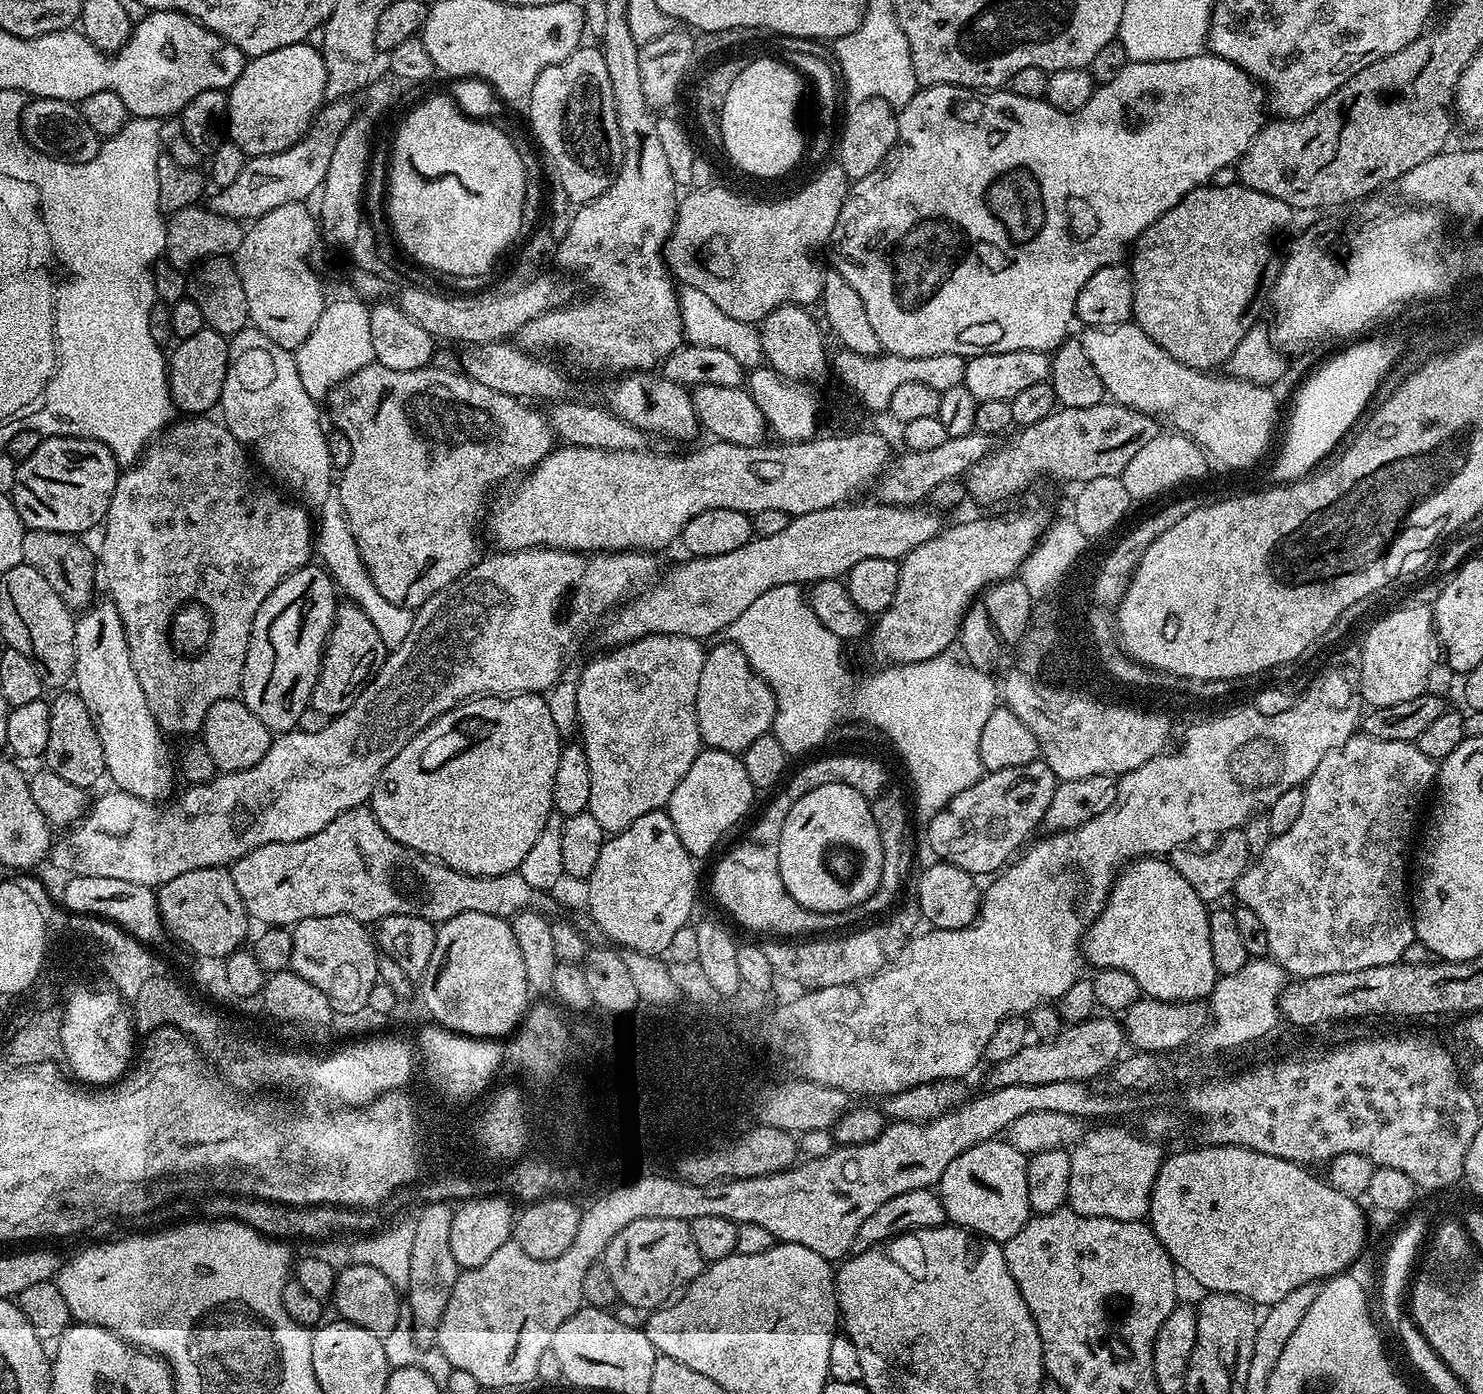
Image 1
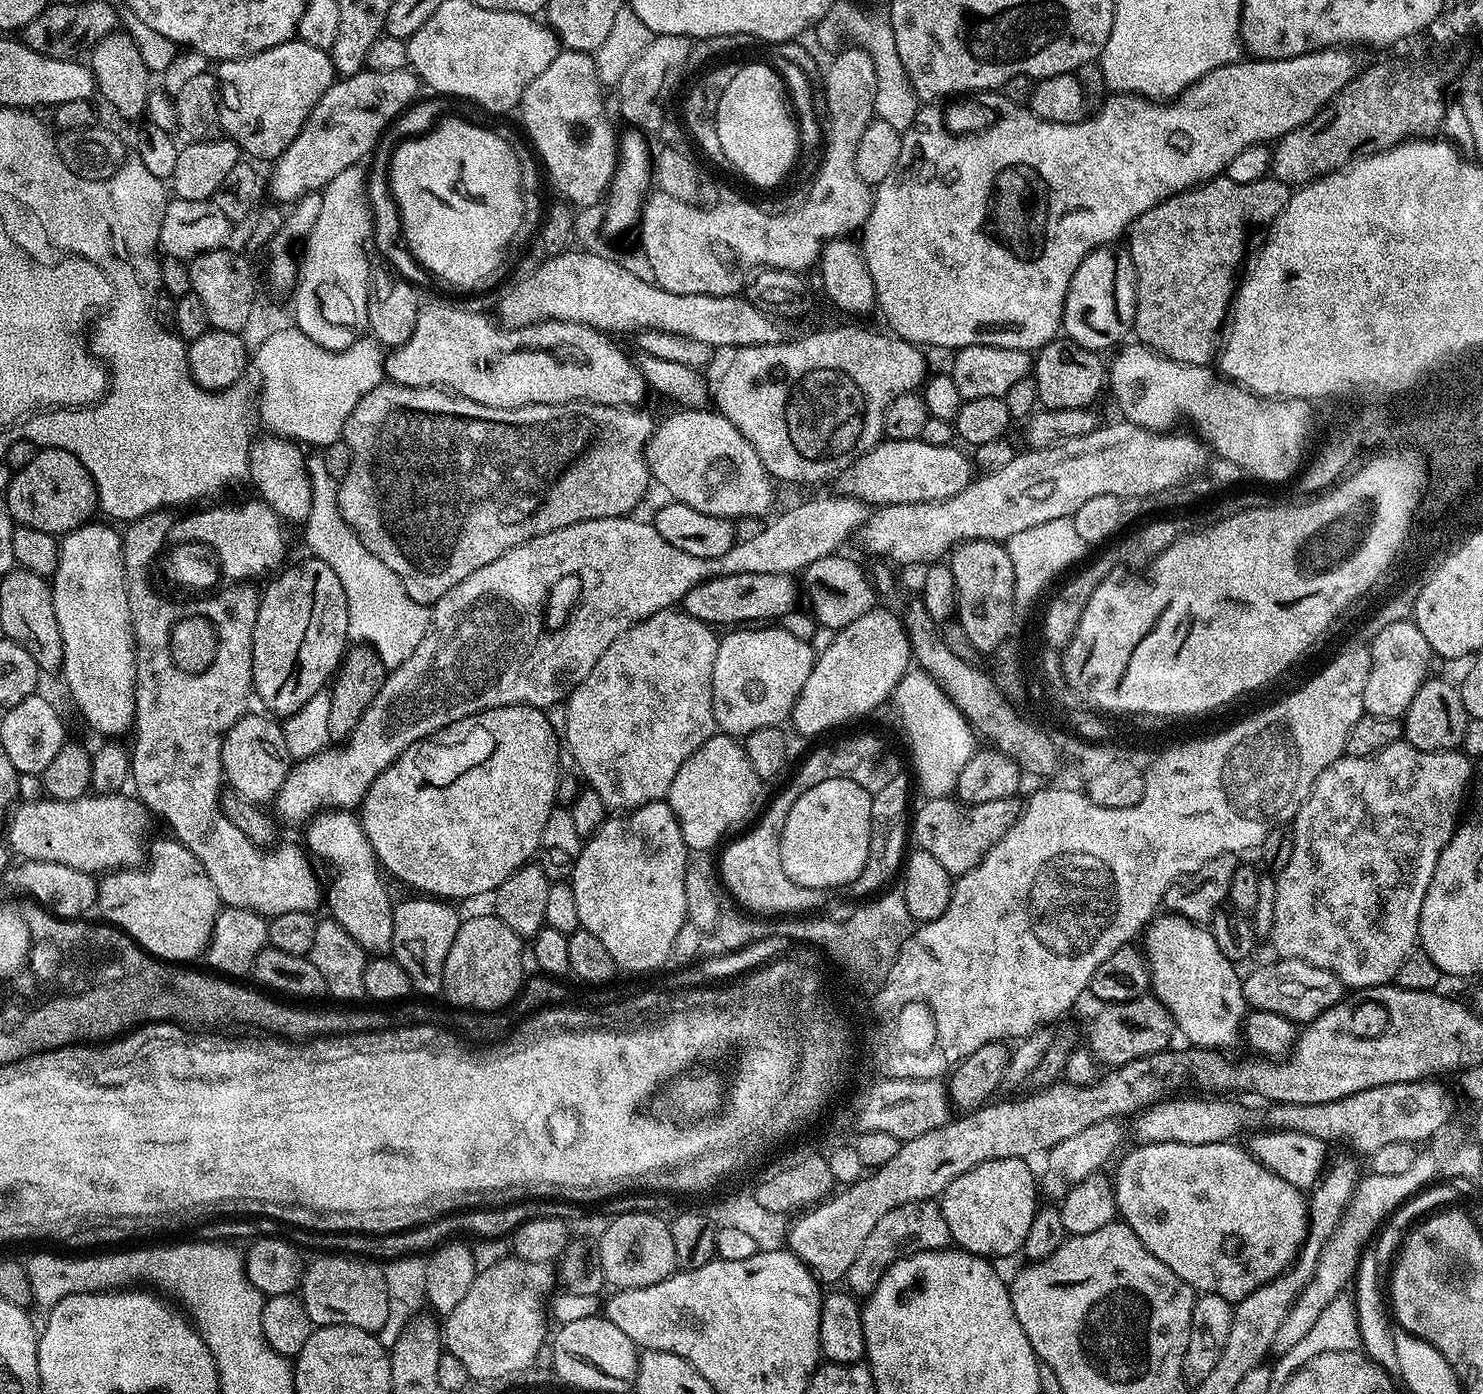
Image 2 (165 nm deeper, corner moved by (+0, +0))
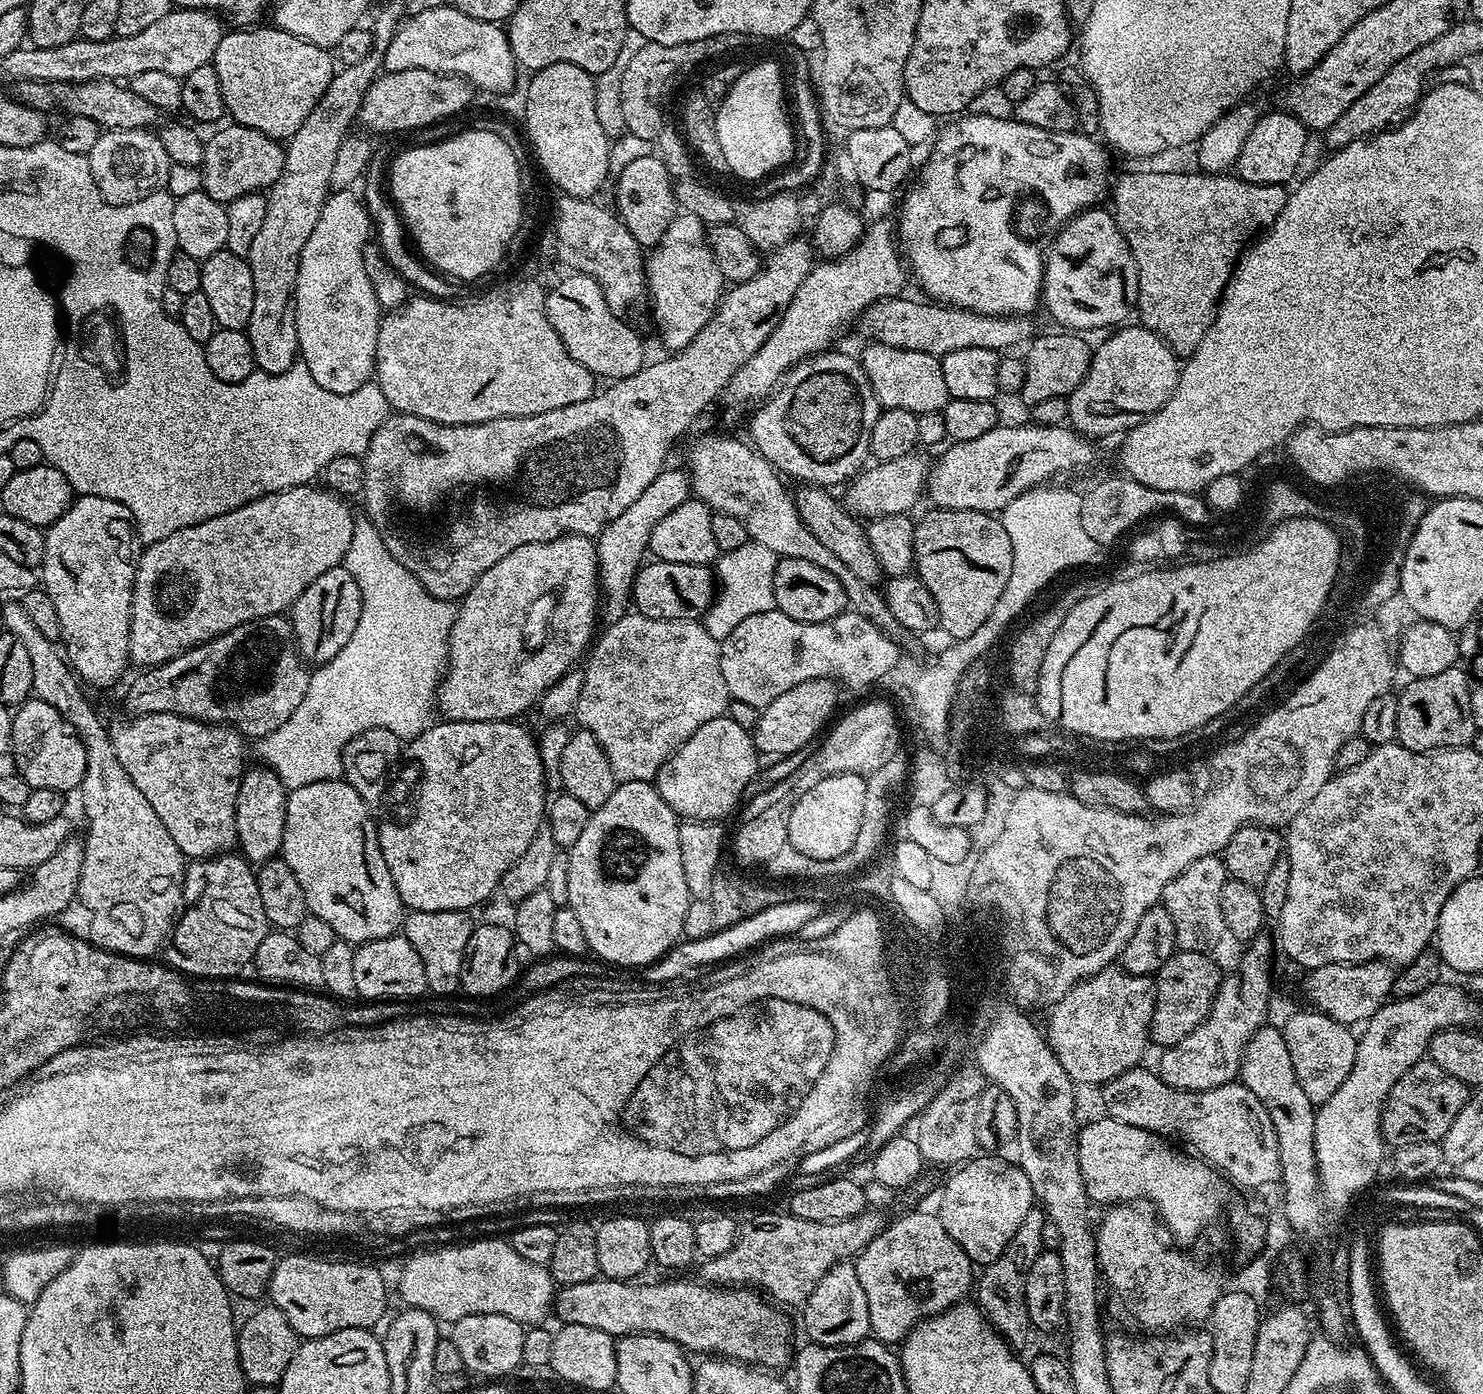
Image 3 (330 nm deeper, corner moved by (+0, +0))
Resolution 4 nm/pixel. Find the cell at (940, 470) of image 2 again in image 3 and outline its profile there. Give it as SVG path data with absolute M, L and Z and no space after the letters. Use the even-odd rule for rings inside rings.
M1026 422L1013 428L1004 427L981 434L974 442L952 442L943 449L940 461L929 471L926 485L935 507L999 514L1024 492L1047 485L1051 481L1048 479L1059 472L1084 468L1096 456L1089 437L1068 426L1059 428L1056 422L1050 425Z

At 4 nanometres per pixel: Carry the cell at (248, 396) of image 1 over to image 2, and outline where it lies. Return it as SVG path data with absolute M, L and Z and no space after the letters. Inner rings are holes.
M271 434L255 439L248 454L249 481L253 483L259 499L270 507L287 523L305 523L310 512L312 497L311 480L308 476L307 461L301 447L293 441L286 441Z

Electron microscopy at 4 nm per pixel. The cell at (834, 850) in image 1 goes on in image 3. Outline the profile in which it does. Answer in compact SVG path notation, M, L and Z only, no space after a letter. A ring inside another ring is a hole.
M853 772L827 776L806 790L794 802L790 810L790 842L794 850L815 860L834 859L846 854L858 835L861 825L863 803L866 802L867 779Z

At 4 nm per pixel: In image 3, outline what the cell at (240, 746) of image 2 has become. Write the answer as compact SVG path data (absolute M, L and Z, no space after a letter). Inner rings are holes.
M267 766L249 767L240 780L236 799L236 839L245 860L259 866L280 852L282 834L286 826L288 792L284 783Z

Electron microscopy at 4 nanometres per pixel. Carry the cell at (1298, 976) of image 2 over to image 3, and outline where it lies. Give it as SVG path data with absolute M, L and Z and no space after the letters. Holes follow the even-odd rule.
M1386 960L1365 964L1327 964L1311 969L1304 980L1304 992L1313 1009L1347 1026L1363 1025L1379 1008L1388 1003L1396 972Z

